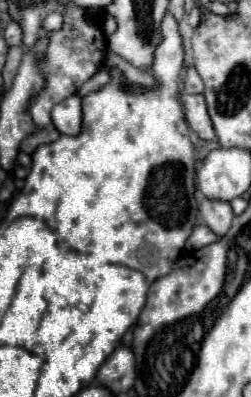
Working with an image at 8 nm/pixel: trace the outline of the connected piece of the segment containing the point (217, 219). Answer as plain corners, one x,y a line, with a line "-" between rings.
205,198
199,206
199,212
201,212
201,218
203,222
217,234
217,236
225,236
229,226
231,226
231,220
233,220
233,212
231,212
231,206
229,202
217,202
217,200
211,200
211,198

